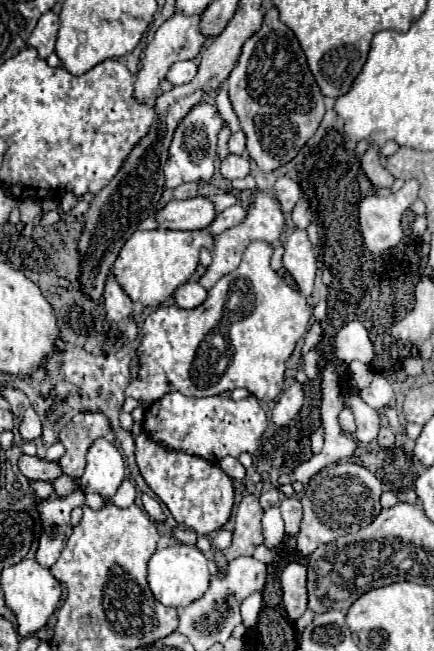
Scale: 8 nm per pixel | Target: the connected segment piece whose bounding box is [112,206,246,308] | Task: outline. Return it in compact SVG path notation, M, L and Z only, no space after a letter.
M230 206L224 212L220 212L216 222L212 222L212 226L206 230L198 230L198 232L176 232L176 230L160 230L160 228L136 230L136 234L132 234L132 238L120 250L112 274L116 282L122 286L122 290L130 296L130 300L140 302L142 306L148 308L158 308L174 294L178 286L182 286L192 276L192 272L198 266L200 248L206 246L208 250L212 250L214 236L232 226L242 224L244 218L246 218L244 206Z

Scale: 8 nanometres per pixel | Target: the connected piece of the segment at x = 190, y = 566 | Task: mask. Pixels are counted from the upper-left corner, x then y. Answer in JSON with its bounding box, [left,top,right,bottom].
[148,544,210,608]

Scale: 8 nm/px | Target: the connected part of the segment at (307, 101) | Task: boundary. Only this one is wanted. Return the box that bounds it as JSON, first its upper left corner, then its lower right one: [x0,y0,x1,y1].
[228,8,324,172]

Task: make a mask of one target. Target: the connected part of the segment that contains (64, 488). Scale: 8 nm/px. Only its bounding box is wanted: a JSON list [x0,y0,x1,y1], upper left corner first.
[54,476,78,496]

